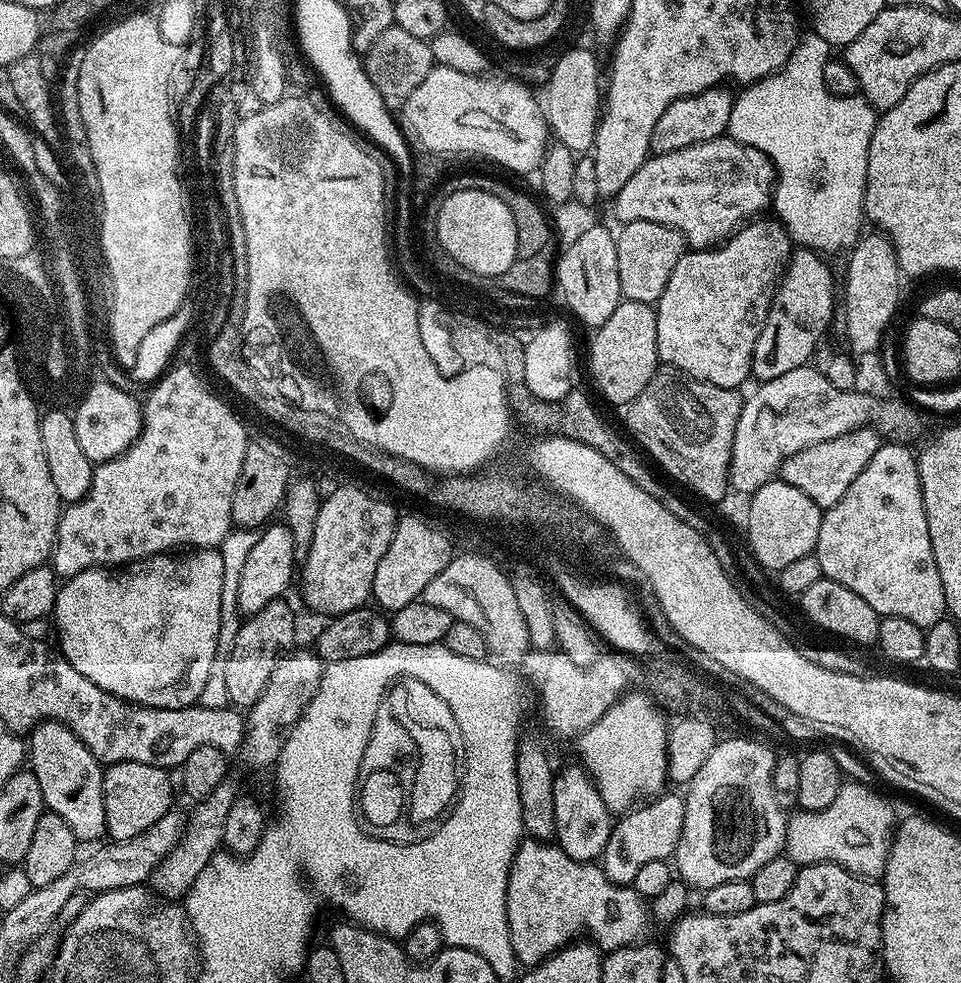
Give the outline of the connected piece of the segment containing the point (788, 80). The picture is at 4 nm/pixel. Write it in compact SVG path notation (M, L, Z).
M804 34L799 39L800 44L794 54L779 72L745 87L741 91L744 93L733 99L727 135L740 144L745 144L747 148L753 148L768 156L772 167L776 169L775 215L793 241L800 248L808 248L817 254L844 254L860 239L860 223L865 223L866 220L866 166L870 154L870 138L876 129L878 112L863 95L835 96L829 88L824 87L822 70L826 70L826 62L834 52L833 45L828 44L826 38Z

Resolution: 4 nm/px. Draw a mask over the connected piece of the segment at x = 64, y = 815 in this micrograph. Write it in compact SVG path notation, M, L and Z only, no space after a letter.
M42 720L27 737L26 756L30 761L30 771L38 778L38 786L42 786L45 809L58 814L58 818L70 826L77 841L103 837L106 832L106 806L102 790L104 768L80 741L78 734L57 720Z

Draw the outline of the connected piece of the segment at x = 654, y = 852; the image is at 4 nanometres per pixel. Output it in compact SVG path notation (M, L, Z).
M657 795L651 802L641 803L625 811L613 823L610 842L606 842L602 857L602 867L610 882L631 885L634 874L638 874L638 869L646 866L646 862L675 857L684 825L684 796L664 795Z

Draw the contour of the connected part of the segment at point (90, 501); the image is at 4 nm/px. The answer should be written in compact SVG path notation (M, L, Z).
M182 364L178 368L172 366L167 371L170 373L170 388L172 388L172 396L170 396L170 430L140 430L134 443L120 455L120 462L104 460L93 467L90 490L81 500L67 505L60 513L58 530L56 531L56 544L52 548L50 557L50 566L56 571L57 577L77 576L91 568L135 564L140 561L140 552L148 552L151 556L163 556L164 553L161 552L160 548L148 548L148 544L144 544L144 548L140 548L140 540L144 540L144 536L164 536L164 551L168 554L173 550L219 549L223 540L227 538L228 533L233 530L232 503L234 502L234 486L238 486L238 474L242 470L242 458L246 458L246 450L250 443L248 432L244 429L243 422L207 388L207 383L203 379L199 382L192 380L192 376L188 374L187 365Z

